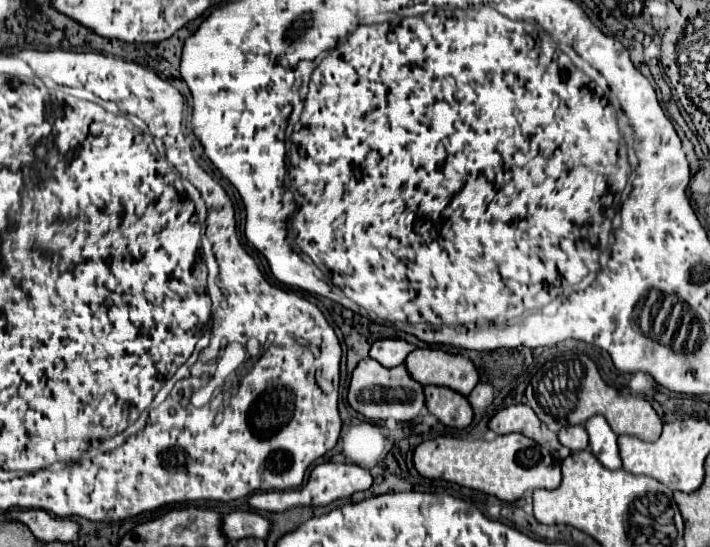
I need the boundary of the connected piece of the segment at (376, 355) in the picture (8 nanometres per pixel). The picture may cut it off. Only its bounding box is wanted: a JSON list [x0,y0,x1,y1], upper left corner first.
[370,339,416,367]

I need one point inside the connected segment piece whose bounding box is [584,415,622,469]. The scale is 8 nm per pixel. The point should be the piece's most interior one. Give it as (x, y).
(602, 441)

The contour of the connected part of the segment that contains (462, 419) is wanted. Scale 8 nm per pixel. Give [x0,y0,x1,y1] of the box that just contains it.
[424,385,474,429]

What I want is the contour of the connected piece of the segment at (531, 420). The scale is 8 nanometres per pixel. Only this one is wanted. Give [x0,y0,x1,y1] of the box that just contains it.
[488,405,570,461]

